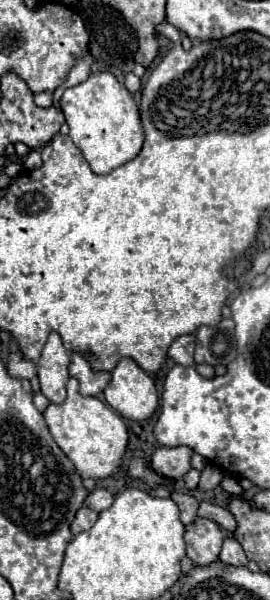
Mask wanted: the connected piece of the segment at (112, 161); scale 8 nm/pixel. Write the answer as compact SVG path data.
M92 73L84 83L66 89L60 99L60 107L70 127L70 139L82 151L92 173L106 175L140 153L144 133L138 105L130 91L120 85L112 73Z

